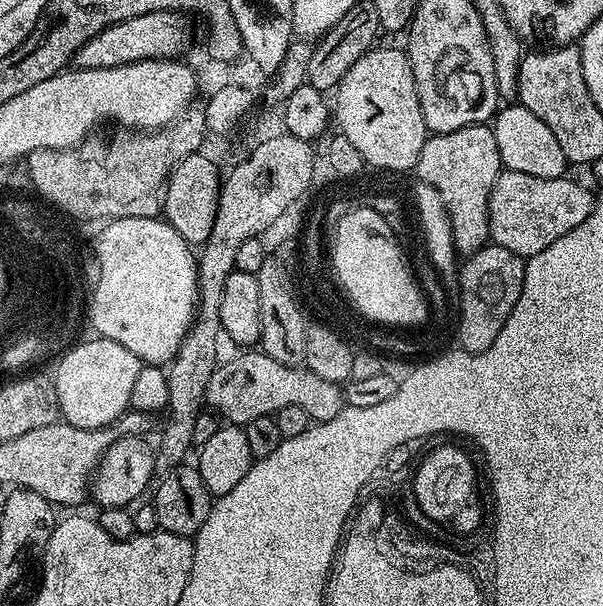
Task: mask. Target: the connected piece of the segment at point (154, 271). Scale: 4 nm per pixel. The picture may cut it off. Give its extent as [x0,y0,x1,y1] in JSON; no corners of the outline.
[87,217,197,364]

